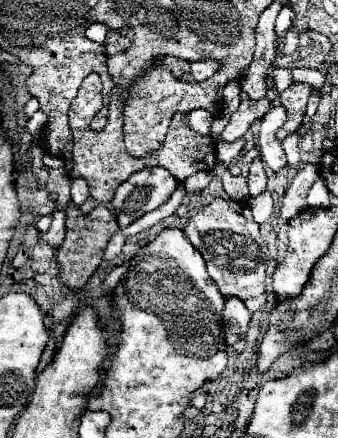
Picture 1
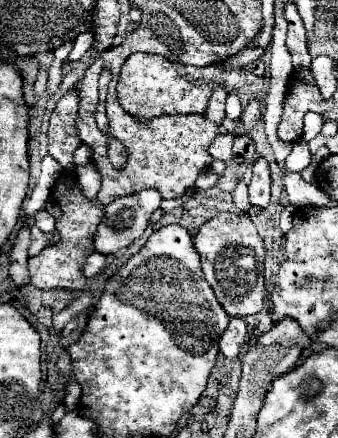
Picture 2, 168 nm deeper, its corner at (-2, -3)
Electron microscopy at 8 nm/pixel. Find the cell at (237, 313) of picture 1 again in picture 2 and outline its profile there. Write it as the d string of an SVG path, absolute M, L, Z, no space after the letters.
M232 317L228 329L220 339L220 351L224 357L238 357L244 343L246 343L246 321L242 317Z

